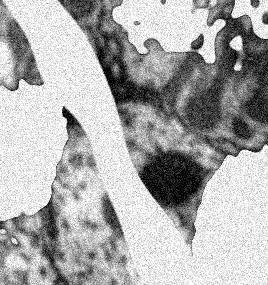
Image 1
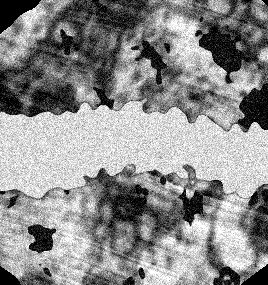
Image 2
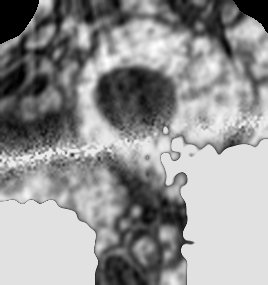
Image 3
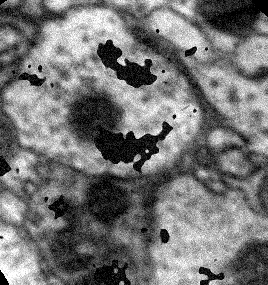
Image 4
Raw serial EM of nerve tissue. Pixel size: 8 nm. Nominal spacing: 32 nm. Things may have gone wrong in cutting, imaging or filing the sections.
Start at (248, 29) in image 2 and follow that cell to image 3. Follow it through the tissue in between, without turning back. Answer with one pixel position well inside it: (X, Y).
(229, 11)

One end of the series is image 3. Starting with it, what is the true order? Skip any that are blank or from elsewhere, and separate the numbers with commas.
3, 1, 4, 2

